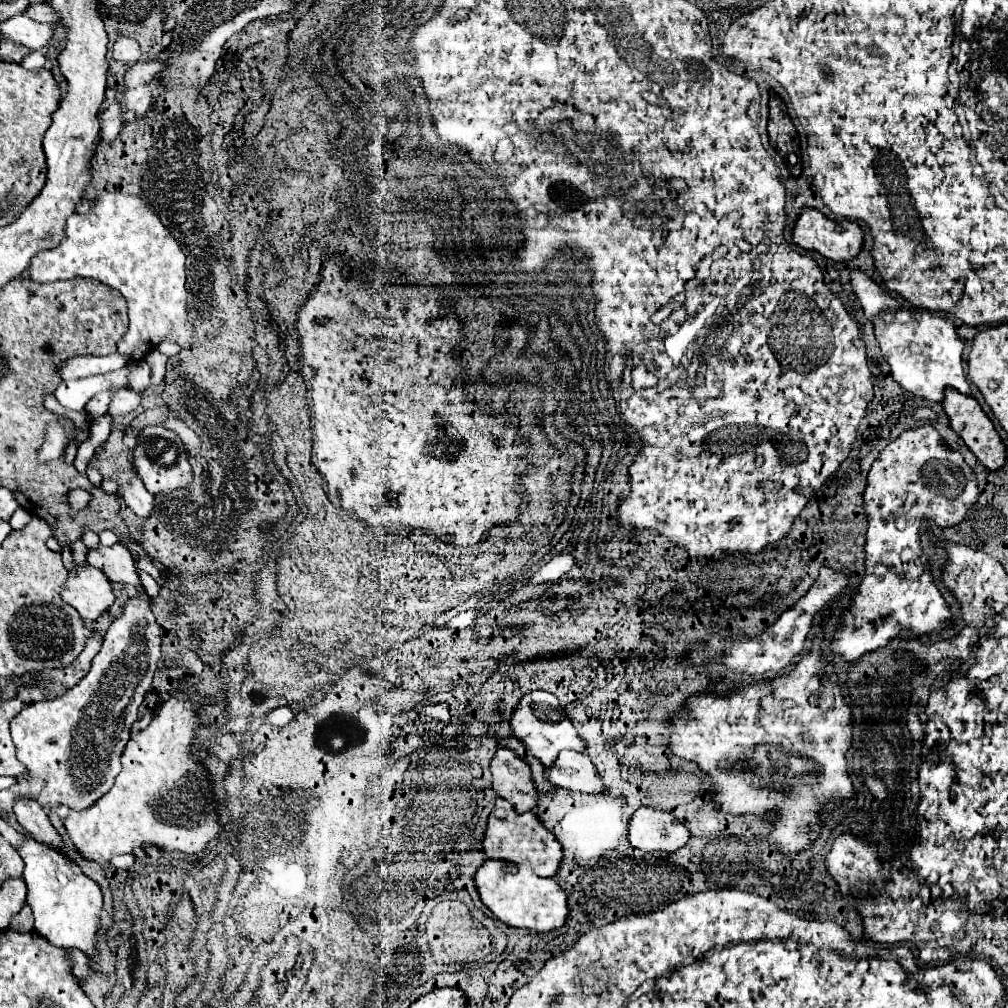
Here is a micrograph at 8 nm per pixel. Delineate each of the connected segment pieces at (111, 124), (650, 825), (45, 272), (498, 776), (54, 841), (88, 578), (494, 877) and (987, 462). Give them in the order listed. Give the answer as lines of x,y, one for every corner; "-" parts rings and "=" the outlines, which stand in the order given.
116,99
106,111
100,113
100,141
112,141
124,127
122,119
122,101
=
640,807
630,821
628,839
646,853
674,853
688,843
690,831
670,813
=
104,193
98,201
92,201
92,211
86,217
70,217
66,227
66,241
52,251
40,251
30,261
30,279
38,283
92,277
104,285
118,289
128,301
130,327
118,341
118,353
130,361
138,361
152,351
162,337
174,339
180,347
192,347
196,343
192,325
186,317
186,257
162,225
162,221
148,209
148,205
132,195
=
498,749
492,761
492,789
498,797
510,801
518,813
538,807
538,789
532,781
530,765
510,749
=
20,799
18,805
14,807
16,821
36,839
42,841
44,845
50,845
50,849
56,849
58,853
64,849
64,841
58,835
58,831
52,827
48,813
34,801
30,799
=
74,563
74,569
64,585
62,599
72,605
84,621
96,621
110,609
110,605
116,601
116,595
102,571
=
488,859
476,873
476,885
482,897
482,903
506,925
524,927
530,931
554,931
566,923
568,901
564,889
554,879
544,879
524,871
508,873
504,871
502,861
=
946,389
946,399
942,401
942,407
950,419
952,429
962,437
962,441
968,445
968,449
978,457
978,461
984,467
988,467
990,471
998,471
1006,465
1006,445
974,397
966,397
956,389

